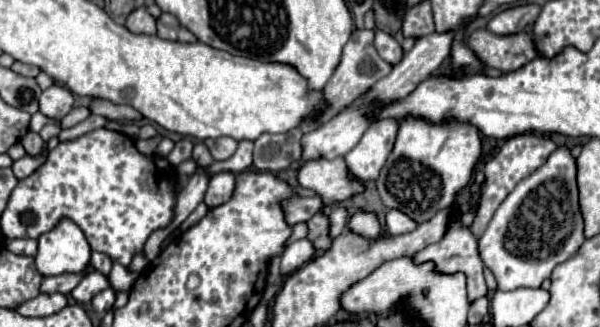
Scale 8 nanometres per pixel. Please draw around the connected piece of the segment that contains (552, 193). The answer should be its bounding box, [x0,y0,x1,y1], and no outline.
[479,148,583,290]

